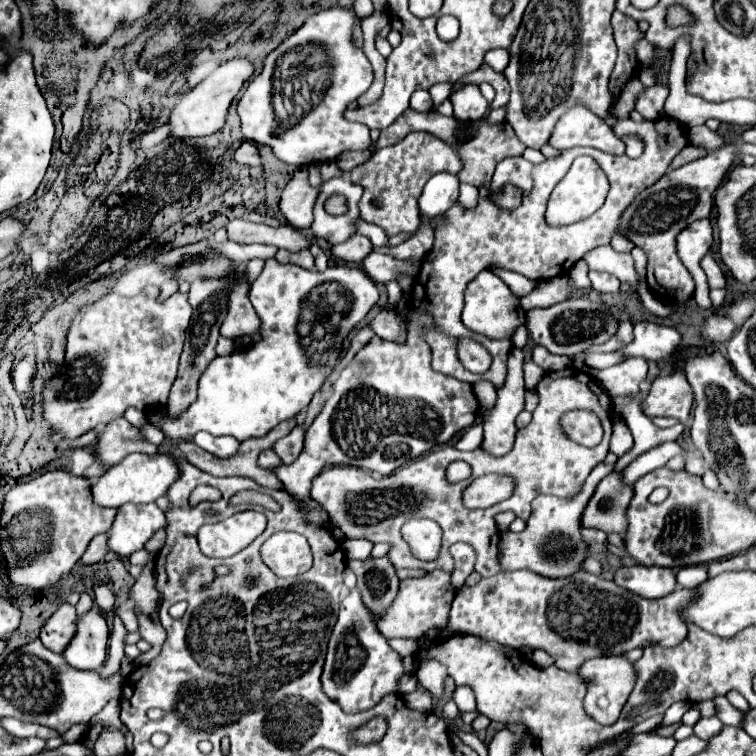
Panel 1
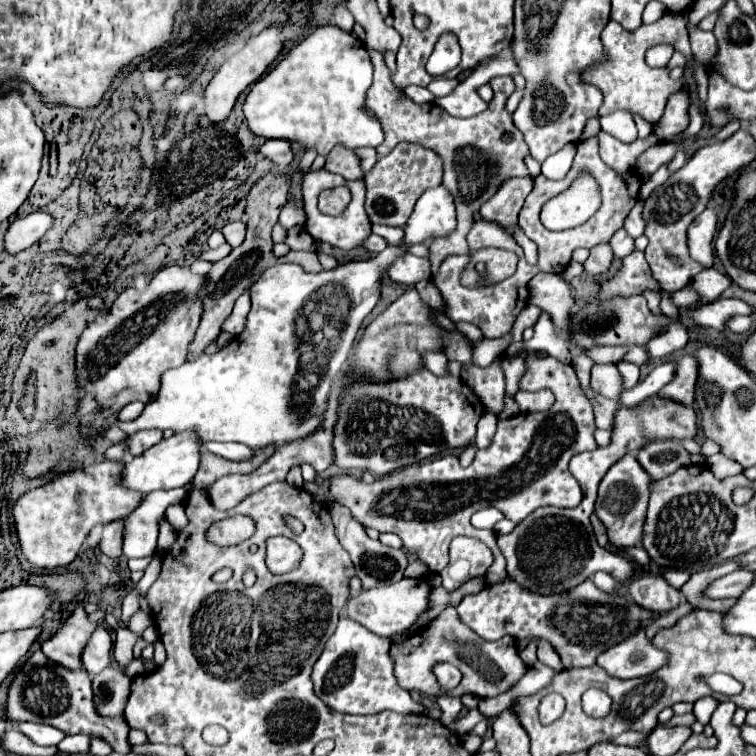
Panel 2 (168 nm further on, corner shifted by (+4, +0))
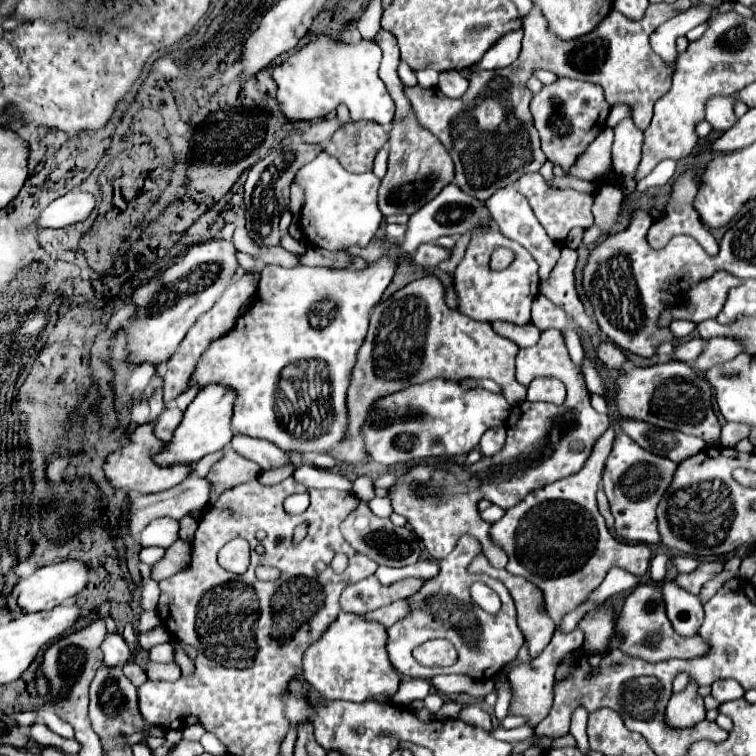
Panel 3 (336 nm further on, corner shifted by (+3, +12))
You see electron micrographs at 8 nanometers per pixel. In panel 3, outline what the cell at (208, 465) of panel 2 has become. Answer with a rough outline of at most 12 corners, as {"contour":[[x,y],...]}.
{"contour":[[225,448],[209,470],[211,502],[237,484],[255,480],[261,468]]}

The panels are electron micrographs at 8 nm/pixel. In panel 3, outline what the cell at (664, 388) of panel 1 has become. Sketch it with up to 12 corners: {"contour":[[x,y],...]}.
{"contour":[[711,338],[691,364],[705,372],[733,360],[745,346],[737,338]]}

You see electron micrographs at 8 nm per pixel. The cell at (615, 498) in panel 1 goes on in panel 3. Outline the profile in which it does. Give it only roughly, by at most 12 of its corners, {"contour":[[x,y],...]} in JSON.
{"contour":[[621,430],[603,468],[615,530],[659,544],[677,462]]}

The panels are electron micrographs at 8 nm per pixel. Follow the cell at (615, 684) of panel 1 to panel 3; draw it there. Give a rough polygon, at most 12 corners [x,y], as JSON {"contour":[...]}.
{"contour":[[639,584],[615,630],[621,652],[657,662],[699,658],[701,638],[681,638],[657,584]]}

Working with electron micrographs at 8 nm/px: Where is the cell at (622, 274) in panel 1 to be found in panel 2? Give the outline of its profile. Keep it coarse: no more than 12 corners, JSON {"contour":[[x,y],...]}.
{"contour":[[620,228],[612,240],[614,260],[634,250],[634,240]]}

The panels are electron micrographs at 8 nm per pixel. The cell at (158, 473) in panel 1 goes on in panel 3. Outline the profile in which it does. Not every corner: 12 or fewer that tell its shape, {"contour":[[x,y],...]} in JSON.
{"contour":[[207,384],[185,410],[159,464],[225,448],[235,390]]}

